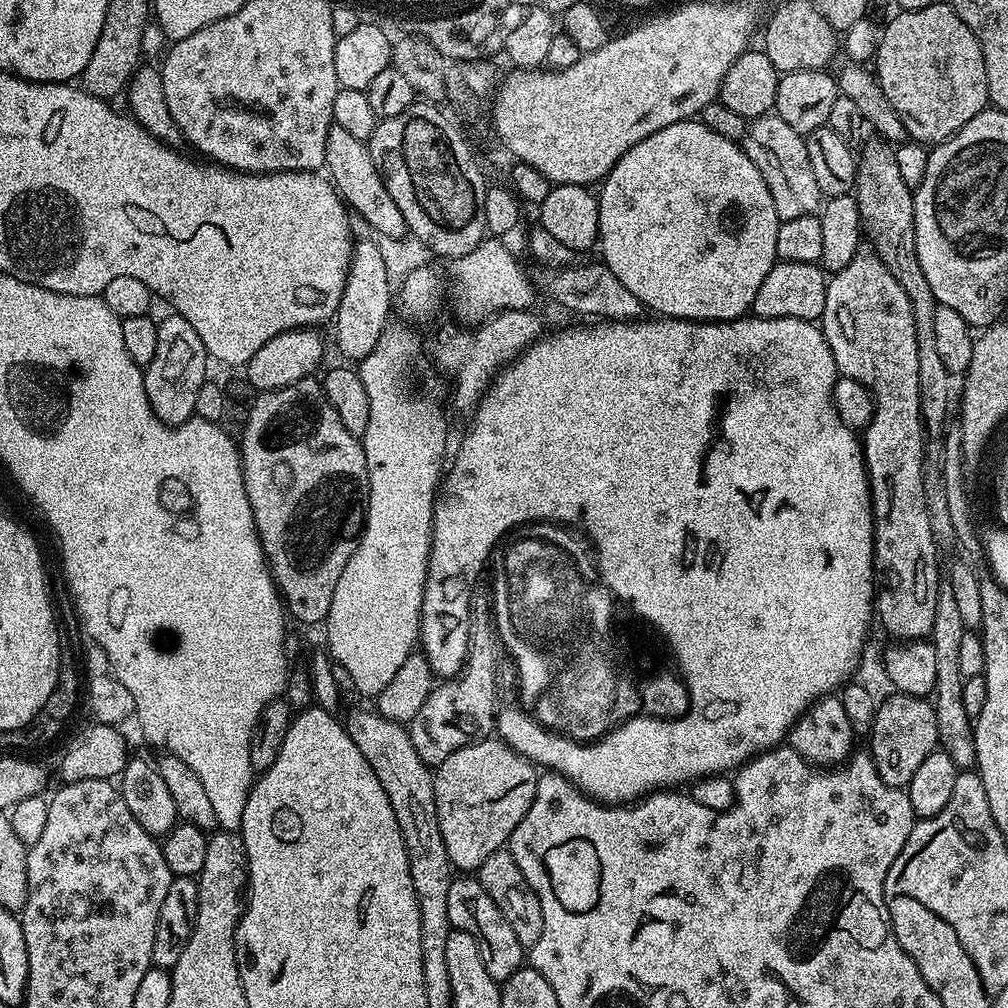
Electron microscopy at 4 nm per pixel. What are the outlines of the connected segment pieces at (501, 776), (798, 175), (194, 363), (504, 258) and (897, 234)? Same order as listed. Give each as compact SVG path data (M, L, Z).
M499 738L473 739L466 746L462 746L462 750L454 750L454 754L446 758L446 762L435 765L432 781L434 802L438 806L438 826L442 830L442 842L446 842L446 854L453 869L464 874L475 873L482 866L482 862L490 858L490 854L507 845L514 826L522 822L526 810L530 810L530 802L534 802L537 779L537 765Z
M757 116L747 125L742 137L742 147L750 162L754 162L758 170L762 170L762 178L766 178L770 198L774 198L774 210L781 221L811 216L819 209L822 194L818 190L818 182L814 182L810 158L806 158L804 136L790 130L790 126L786 126L780 116Z
M176 313L157 323L158 339L154 358L143 369L147 400L156 417L164 424L176 427L193 419L198 400L198 390L206 379L205 368L209 359L202 338L186 318Z
M485 238L478 246L474 246L474 250L470 250L470 254L462 254L461 256L455 257L451 261L452 264L452 280L450 276L450 284L456 287L456 308L461 312L464 316L469 316L469 321L472 322L480 322L489 316L496 315L497 312L523 312L525 310L531 309L533 307L532 303L536 300L536 288L532 285L532 280L528 277L528 272L526 269L520 265L520 260L515 256L514 253L511 252L510 249L507 248L505 241L500 238Z
M879 138L865 139L864 149L859 149L856 162L856 186L854 195L860 227L863 235L872 245L871 251L883 262L886 270L898 278L906 298L910 298L910 310L914 310L914 330L918 338L918 386L920 387L920 418L924 421L929 441L939 441L945 435L949 423L948 399L952 396L953 377L946 370L942 358L938 355L938 346L934 346L934 310L937 303L918 266L916 239L914 238L914 195L913 189L906 186L902 173L898 170L896 148L887 140Z

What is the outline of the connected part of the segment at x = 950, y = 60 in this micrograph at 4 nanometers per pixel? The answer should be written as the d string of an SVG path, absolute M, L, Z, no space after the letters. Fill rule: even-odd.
M934 2L926 6L926 10L897 11L895 15L888 25L883 25L880 43L876 46L876 79L902 118L909 137L913 141L935 146L953 136L962 126L966 126L966 122L970 122L970 118L989 107L986 66L980 43L978 38L974 38L970 26L966 26L966 22L962 22L962 18L958 18L956 11L946 2Z

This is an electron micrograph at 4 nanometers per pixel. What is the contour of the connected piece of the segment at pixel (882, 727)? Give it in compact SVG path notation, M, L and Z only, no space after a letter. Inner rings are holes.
M896 692L879 701L874 714L874 726L870 733L872 748L870 755L878 770L878 778L886 786L907 789L910 778L914 778L918 766L930 753L938 748L938 722L935 707L925 697L908 696L905 692Z

